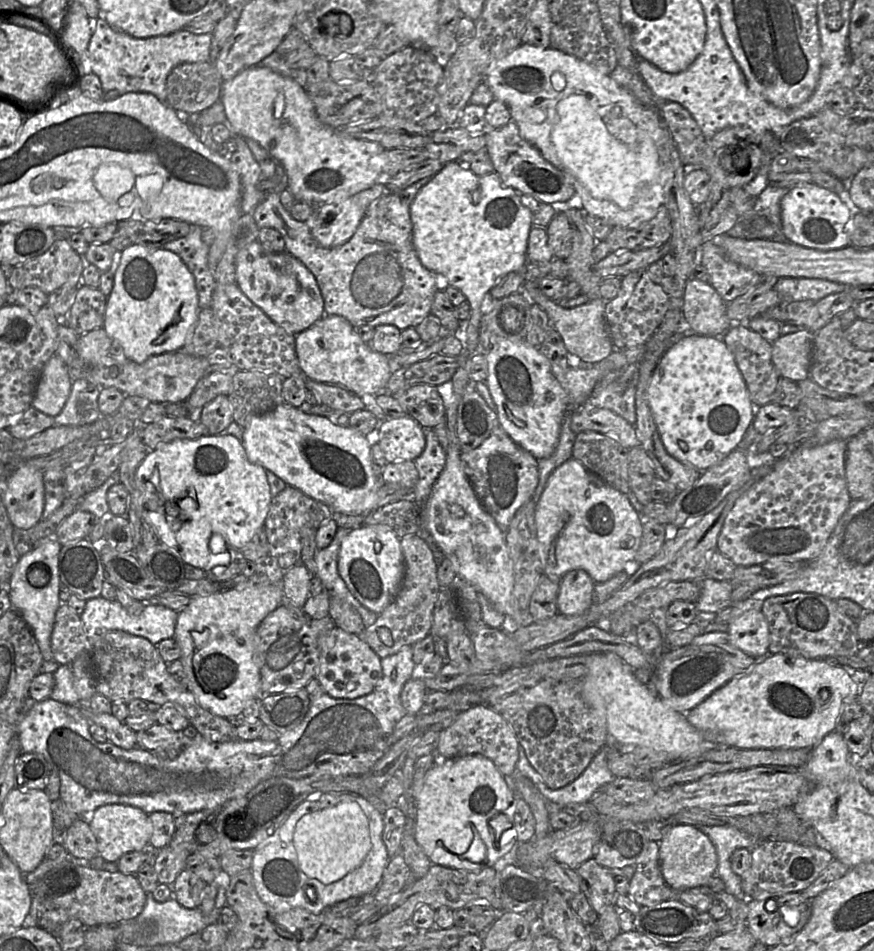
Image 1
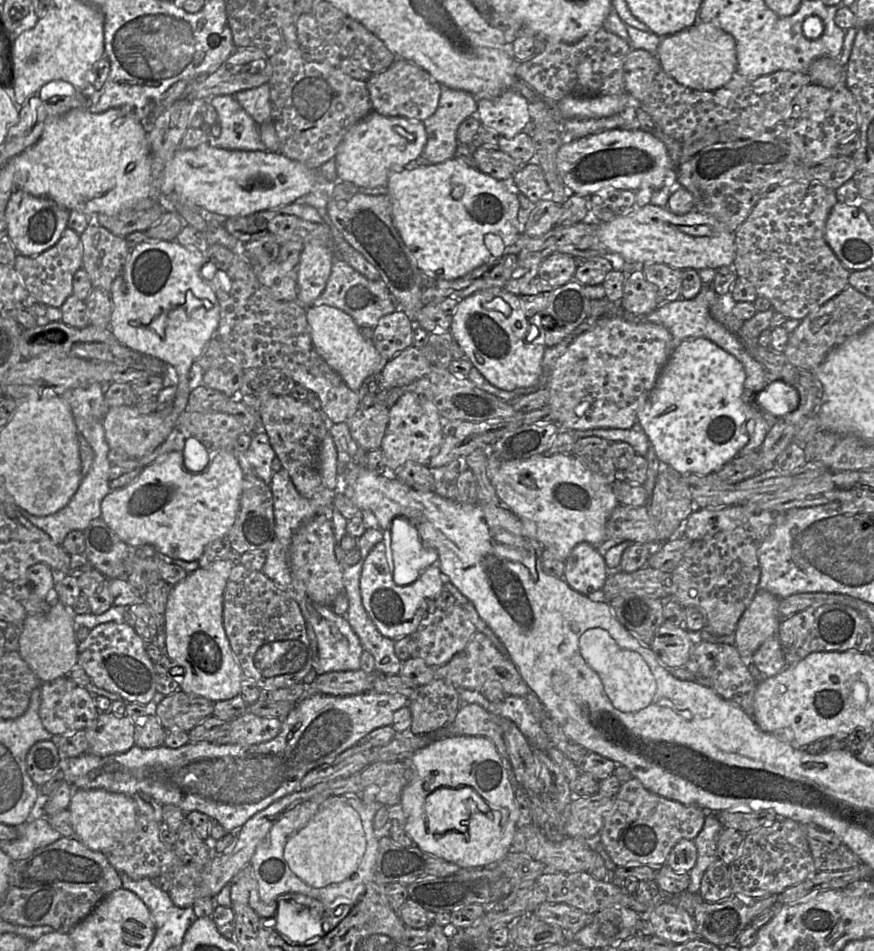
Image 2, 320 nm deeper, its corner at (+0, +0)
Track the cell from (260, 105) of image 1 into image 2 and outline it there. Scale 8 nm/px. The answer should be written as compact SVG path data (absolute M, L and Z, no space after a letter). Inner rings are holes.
M371 110L349 130L337 149L334 159L338 180L353 183L359 188L385 188L388 178L392 174L401 172L405 165L422 155L426 142L427 133L423 122L404 117L387 117Z

